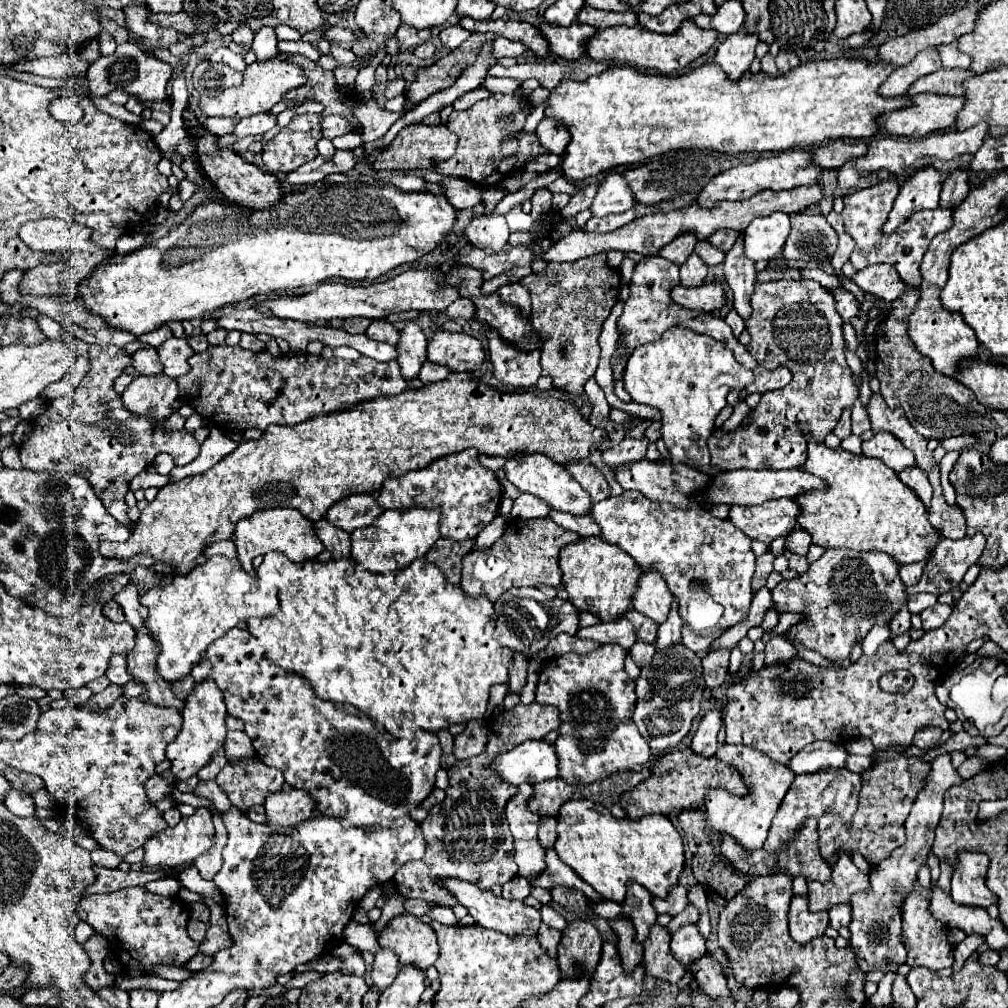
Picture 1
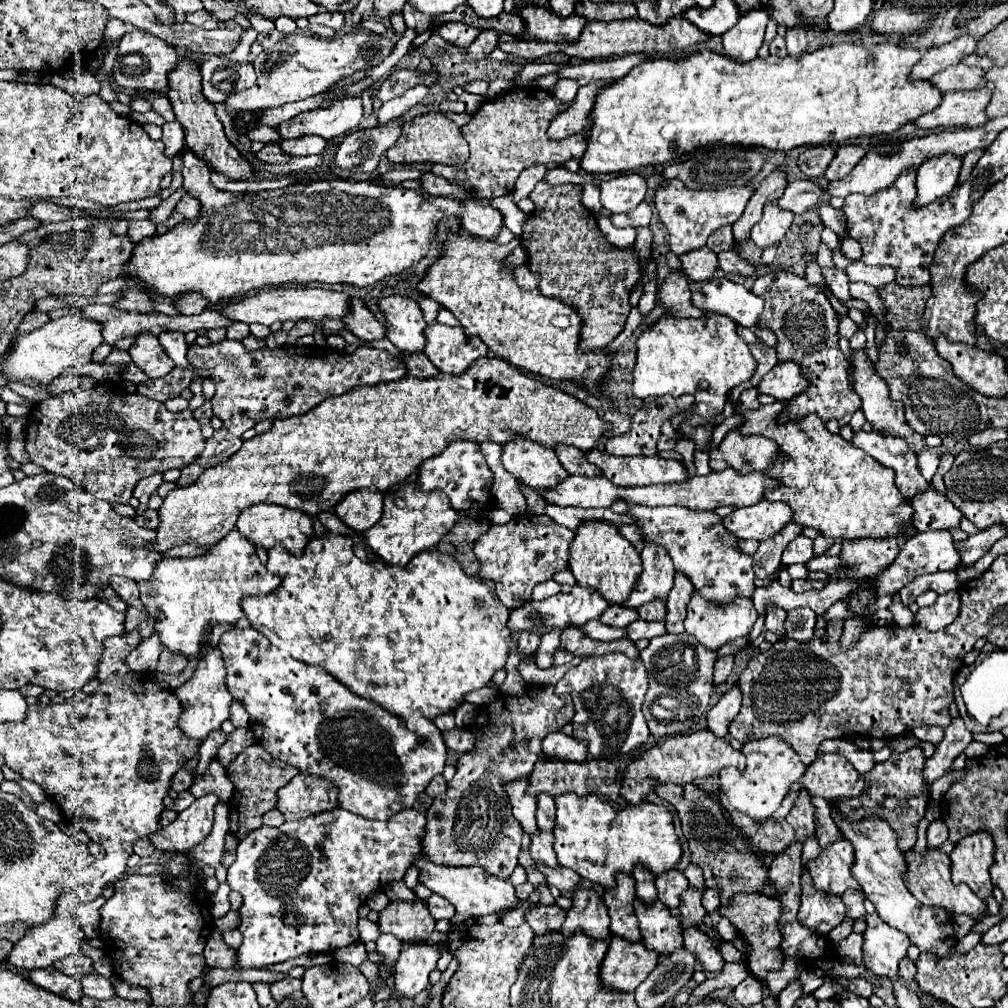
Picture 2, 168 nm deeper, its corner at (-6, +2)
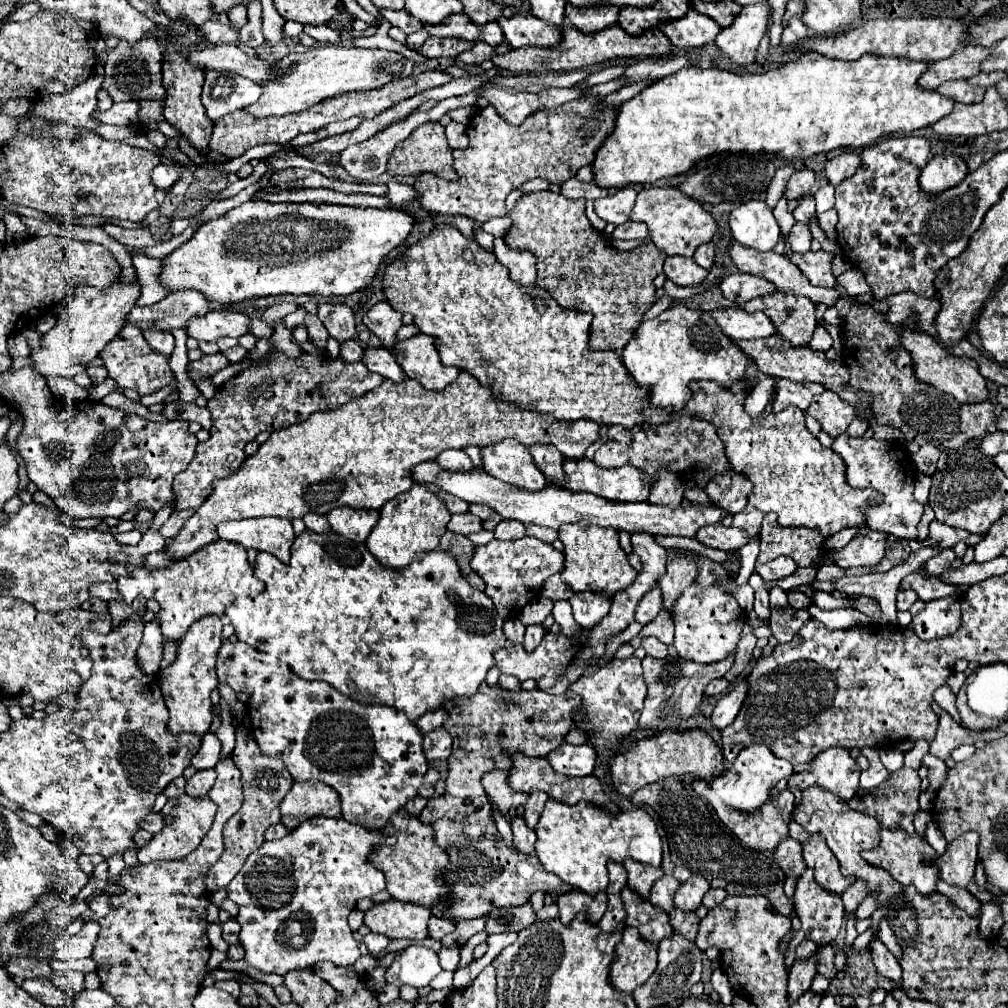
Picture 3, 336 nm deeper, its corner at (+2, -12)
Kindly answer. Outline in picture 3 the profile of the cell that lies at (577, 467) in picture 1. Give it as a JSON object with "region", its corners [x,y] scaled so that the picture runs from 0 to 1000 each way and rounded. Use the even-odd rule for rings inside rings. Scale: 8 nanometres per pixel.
{"region":[[[528,441],[526,449],[534,465],[542,471],[542,475],[550,479],[560,479],[560,463],[558,463],[560,453],[550,441]]]}

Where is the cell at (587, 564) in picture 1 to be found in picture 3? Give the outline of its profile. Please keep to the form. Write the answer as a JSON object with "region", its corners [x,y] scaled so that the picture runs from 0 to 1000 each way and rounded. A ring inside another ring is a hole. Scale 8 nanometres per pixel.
{"region":[[[558,523],[554,527],[560,539],[560,568],[558,576],[567,582],[567,586],[589,586],[607,592],[609,588],[621,584],[629,574],[631,566],[623,561],[621,549],[613,541],[613,527],[599,523]]]}

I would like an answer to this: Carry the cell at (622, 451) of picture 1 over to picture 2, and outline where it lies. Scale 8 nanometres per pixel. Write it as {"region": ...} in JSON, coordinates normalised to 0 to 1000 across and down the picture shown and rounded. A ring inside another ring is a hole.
{"region":[[[677,392],[673,396],[653,394],[651,398],[641,400],[627,412],[625,426],[619,432],[603,436],[601,447],[605,451],[651,451],[651,439],[655,434],[657,420],[685,406],[687,400],[687,392]]]}

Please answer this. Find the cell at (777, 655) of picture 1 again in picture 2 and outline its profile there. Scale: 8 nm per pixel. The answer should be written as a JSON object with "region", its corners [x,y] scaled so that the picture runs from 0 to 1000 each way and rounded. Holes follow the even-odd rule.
{"region":[[[762,602],[762,608],[760,608],[760,624],[772,628],[774,632],[778,632],[778,614],[780,614],[778,604],[766,604],[766,602]]]}

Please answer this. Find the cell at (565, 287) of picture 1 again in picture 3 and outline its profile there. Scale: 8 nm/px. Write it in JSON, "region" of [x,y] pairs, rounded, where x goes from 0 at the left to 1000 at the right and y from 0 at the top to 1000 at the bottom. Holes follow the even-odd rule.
{"region":[[[546,188],[522,191],[512,199],[512,205],[506,211],[510,223],[502,231],[500,239],[506,247],[526,249],[532,255],[532,267],[534,267],[532,283],[542,287],[548,293],[548,297],[556,301],[556,305],[589,313],[587,324],[585,324],[585,340],[583,340],[589,348],[613,348],[623,340],[623,336],[635,322],[637,311],[651,299],[647,279],[651,273],[657,271],[661,253],[647,241],[637,241],[635,245],[627,249],[609,247],[585,223],[583,215],[579,213],[579,203],[581,203],[581,197],[567,199]]]}

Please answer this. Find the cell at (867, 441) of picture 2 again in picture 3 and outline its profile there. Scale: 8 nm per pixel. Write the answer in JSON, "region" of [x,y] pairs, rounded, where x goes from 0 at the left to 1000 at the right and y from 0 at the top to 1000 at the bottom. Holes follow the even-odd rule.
{"region":[[[841,430],[831,432],[825,439],[827,449],[831,449],[841,467],[841,479],[845,483],[865,483],[877,491],[875,499],[861,505],[861,525],[877,527],[883,531],[891,531],[893,535],[907,535],[911,533],[909,521],[915,513],[915,501],[907,495],[907,463],[899,445],[885,438],[871,436],[847,436]]]}

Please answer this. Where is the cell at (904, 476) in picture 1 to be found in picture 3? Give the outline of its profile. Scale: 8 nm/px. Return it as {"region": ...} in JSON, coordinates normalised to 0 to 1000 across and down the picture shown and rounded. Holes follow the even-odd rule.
{"region":[[[927,515],[923,519],[921,535],[919,537],[904,536],[902,537],[902,542],[905,547],[909,547],[913,543],[933,543],[933,545],[937,545],[937,543],[948,541],[950,537],[956,537],[958,541],[968,541],[968,539],[972,539],[972,535],[974,535],[972,531],[964,531],[964,529],[956,527],[956,525],[940,523],[938,519],[933,519],[931,515]]]}

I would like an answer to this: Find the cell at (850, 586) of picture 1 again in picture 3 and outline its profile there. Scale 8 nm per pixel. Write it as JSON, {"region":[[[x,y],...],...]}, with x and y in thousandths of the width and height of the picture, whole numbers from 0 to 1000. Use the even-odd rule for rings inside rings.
{"region":[[[861,527],[829,547],[827,557],[835,557],[837,563],[869,563],[877,555],[877,541],[879,529]]]}

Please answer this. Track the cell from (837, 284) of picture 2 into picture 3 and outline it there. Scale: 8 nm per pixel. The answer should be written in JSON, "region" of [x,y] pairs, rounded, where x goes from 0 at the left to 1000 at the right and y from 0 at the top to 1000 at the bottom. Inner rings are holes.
{"region":[[[802,249],[798,253],[788,251],[784,255],[786,261],[790,261],[794,265],[794,269],[802,275],[804,281],[812,283],[812,285],[827,285],[829,283],[829,275],[823,269],[823,261],[827,257],[827,251],[819,251],[819,249]]]}

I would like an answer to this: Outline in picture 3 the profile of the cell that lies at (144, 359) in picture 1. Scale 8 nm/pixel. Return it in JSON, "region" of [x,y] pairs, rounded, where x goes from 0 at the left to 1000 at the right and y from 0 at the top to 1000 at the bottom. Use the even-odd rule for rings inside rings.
{"region":[[[125,322],[121,326],[121,330],[115,336],[111,336],[111,340],[107,340],[107,344],[103,344],[99,354],[103,356],[107,372],[111,376],[115,376],[117,384],[133,386],[139,392],[153,390],[153,388],[165,384],[173,376],[167,356],[163,356],[163,352],[155,352],[155,348],[151,348],[151,344],[145,340],[141,328],[135,326],[133,322]]]}

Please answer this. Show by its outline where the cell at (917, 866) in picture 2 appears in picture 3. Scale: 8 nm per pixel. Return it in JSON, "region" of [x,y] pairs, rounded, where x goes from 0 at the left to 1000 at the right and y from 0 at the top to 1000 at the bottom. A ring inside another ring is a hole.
{"region":[[[877,820],[873,822],[873,830],[875,830],[875,834],[869,842],[855,846],[857,852],[865,858],[879,862],[895,878],[907,878],[913,888],[917,888],[917,890],[927,888],[931,884],[929,876],[933,874],[933,864],[929,858],[929,844],[917,834],[917,830],[913,830],[911,826],[897,828],[895,824],[883,824]]]}

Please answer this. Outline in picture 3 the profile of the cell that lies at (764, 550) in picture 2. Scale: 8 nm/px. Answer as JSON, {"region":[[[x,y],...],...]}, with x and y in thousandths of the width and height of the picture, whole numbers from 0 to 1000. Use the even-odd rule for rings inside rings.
{"region":[[[758,511],[752,559],[782,551],[792,561],[802,563],[812,553],[812,547],[817,547],[817,537],[810,527],[798,527],[798,523],[782,523],[782,527],[778,527],[778,523],[770,519],[770,511]]]}

